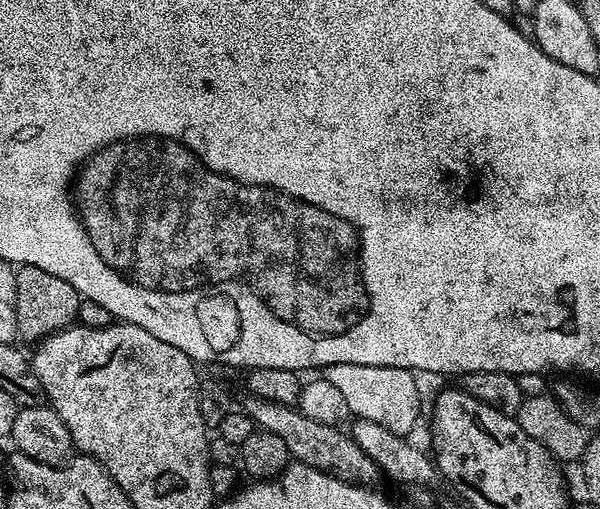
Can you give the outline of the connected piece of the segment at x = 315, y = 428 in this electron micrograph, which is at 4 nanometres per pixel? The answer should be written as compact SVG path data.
M251 395L245 398L242 409L251 419L253 426L279 435L282 443L286 443L289 458L323 473L329 473L331 477L337 477L351 485L371 486L373 484L372 480L378 474L374 459L362 451L362 447L343 428L318 423L315 419L306 419L306 415L302 415L299 408L291 405L278 405L273 401Z

